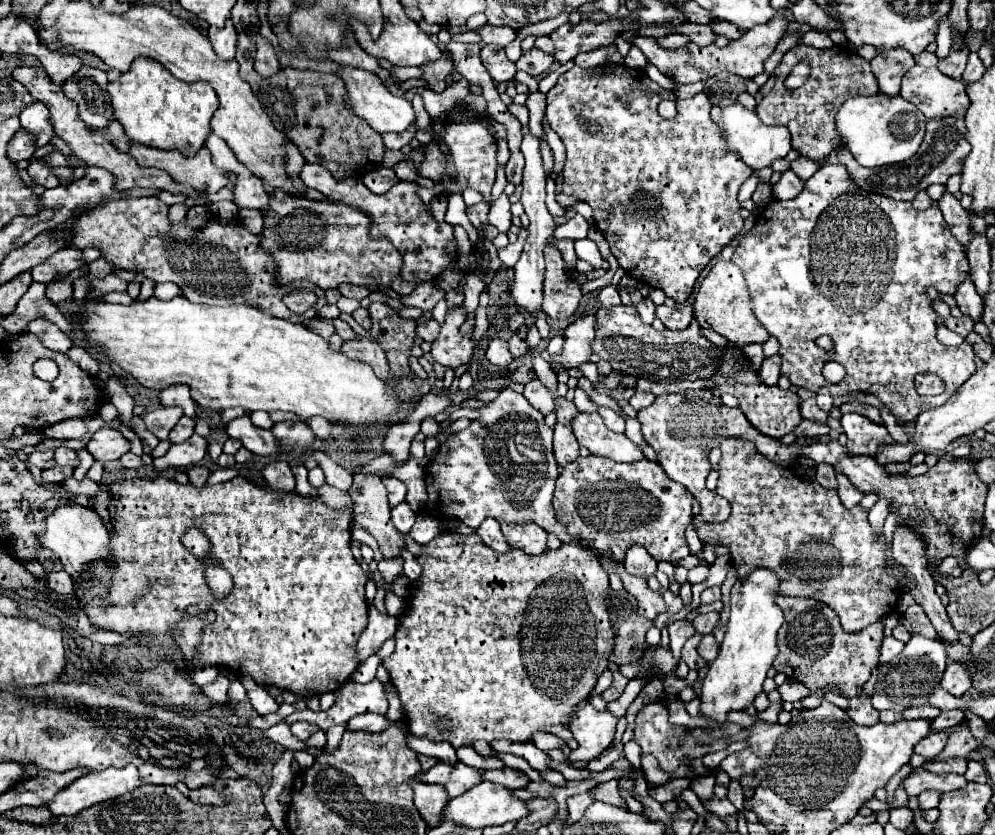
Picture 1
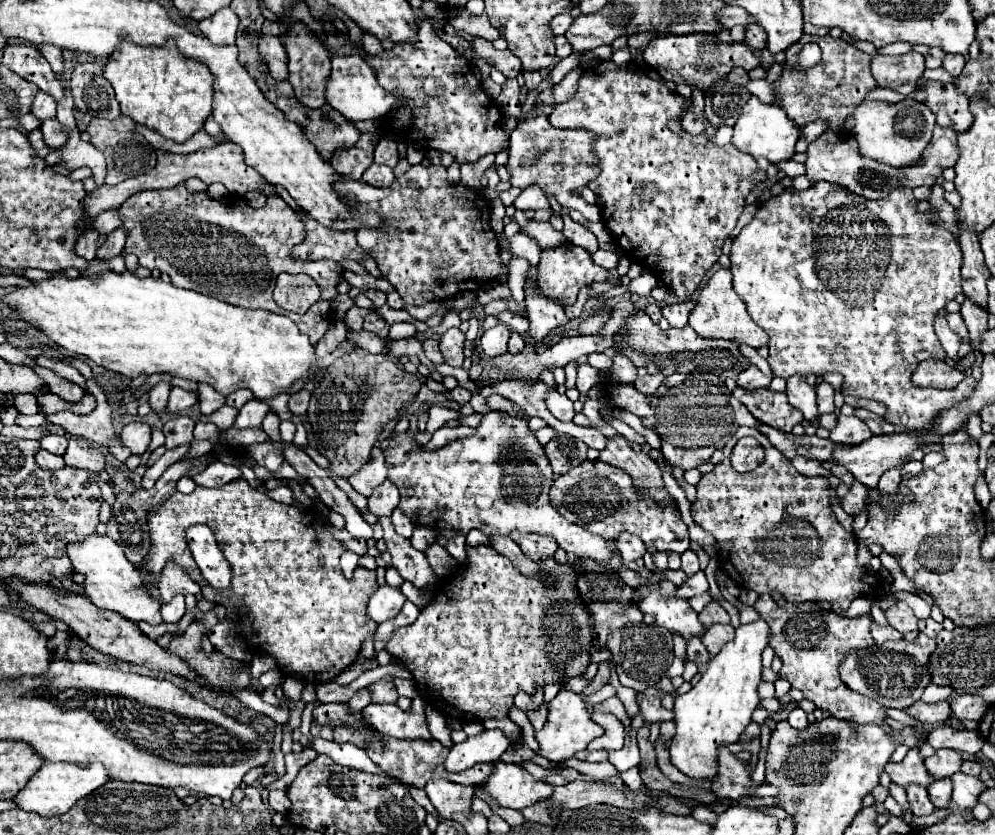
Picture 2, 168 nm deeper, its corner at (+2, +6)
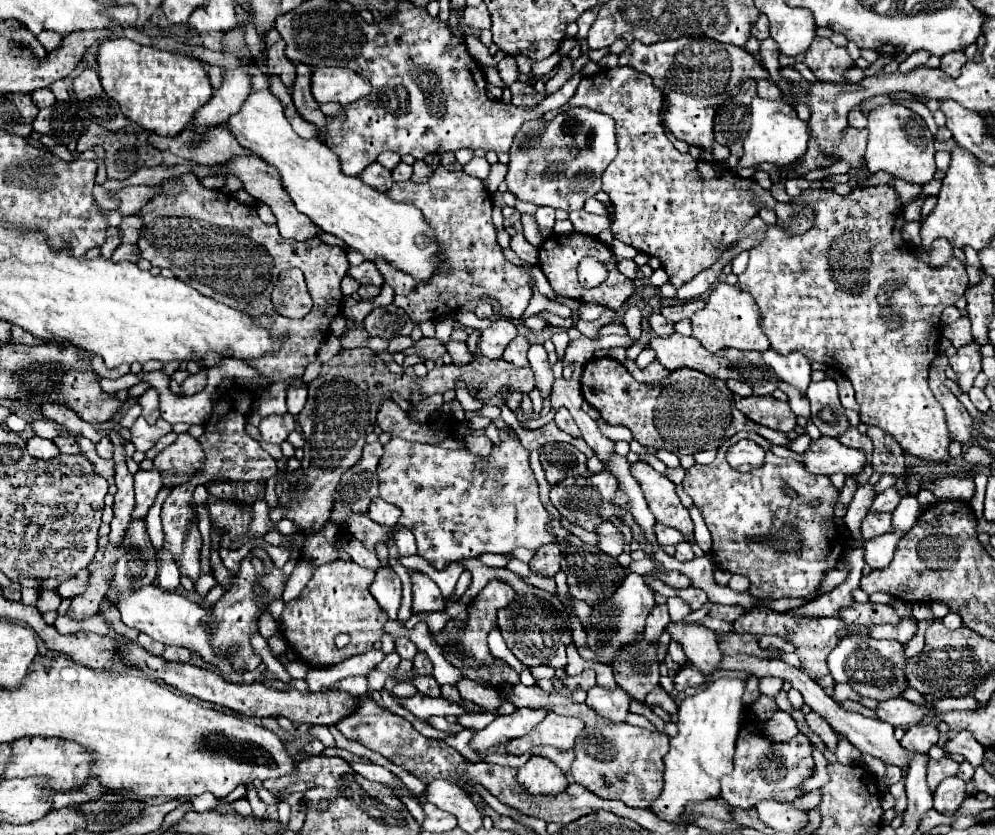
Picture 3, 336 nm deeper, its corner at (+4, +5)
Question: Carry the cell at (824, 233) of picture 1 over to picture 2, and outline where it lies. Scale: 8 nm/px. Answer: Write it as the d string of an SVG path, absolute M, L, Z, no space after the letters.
M817 181L813 183L807 191L785 191L777 197L773 197L771 201L763 203L755 217L751 219L751 223L747 227L741 229L741 233L735 237L729 259L731 259L731 273L733 273L733 289L737 291L737 295L745 301L749 315L753 317L753 321L763 327L769 335L769 365L773 375L789 379L793 375L807 375L813 373L817 377L823 377L825 373L833 373L839 371L845 377L845 385L843 385L843 395L853 395L853 397L869 397L875 401L881 401L887 405L887 415L885 419L889 423L895 425L903 425L909 431L923 431L927 423L933 421L935 413L939 413L939 409L943 409L945 405L949 405L951 401L959 401L963 397L967 397L967 393L971 393L971 389L977 385L975 379L971 376L965 376L951 391L938 391L938 389L921 389L915 387L911 383L911 373L915 371L915 367L925 361L925 359L945 359L945 351L933 331L933 319L937 315L937 311L941 311L957 293L961 293L961 249L959 243L955 241L953 233L945 227L941 227L939 223L931 223L927 217L927 211L919 211L917 209L919 201L913 195L913 189L903 187L901 191L891 193L891 197L887 199L865 199L865 197L855 197L855 193L841 189L835 183L829 181Z

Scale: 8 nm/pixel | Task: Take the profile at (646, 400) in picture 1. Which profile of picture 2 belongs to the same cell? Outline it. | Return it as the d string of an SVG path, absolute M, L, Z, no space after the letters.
M645 375L645 377L639 377L633 385L639 393L645 393L645 395L651 395L657 391L657 387L663 383L663 375Z

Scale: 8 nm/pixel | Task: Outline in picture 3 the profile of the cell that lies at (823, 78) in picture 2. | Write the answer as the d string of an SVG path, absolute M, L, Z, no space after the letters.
M815 38L809 50L805 52L805 64L813 70L817 80L827 80L827 82L845 82L843 74L847 72L849 66L855 62L847 54L845 48L835 46L829 38Z

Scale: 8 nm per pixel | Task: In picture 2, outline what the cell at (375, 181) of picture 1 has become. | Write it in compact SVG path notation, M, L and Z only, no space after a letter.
M373 163L361 177L363 183L367 185L373 185L373 187L387 187L395 181L395 175L393 175L393 169L387 167L387 165L377 165Z

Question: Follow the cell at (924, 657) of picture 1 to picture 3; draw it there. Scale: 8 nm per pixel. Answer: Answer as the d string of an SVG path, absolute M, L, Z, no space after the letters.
M847 636L841 638L835 646L835 650L827 658L829 672L835 682L845 682L859 694L875 700L885 700L885 698L895 698L901 696L901 692L907 688L903 666L903 644L893 642L893 640L875 640L871 636Z

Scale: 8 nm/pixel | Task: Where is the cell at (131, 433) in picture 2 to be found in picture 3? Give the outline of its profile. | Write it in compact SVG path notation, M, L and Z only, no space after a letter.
M139 416L137 422L135 422L135 426L131 428L133 444L135 444L135 448L137 448L139 452L147 452L149 448L155 446L155 442L157 442L161 436L165 436L165 434L169 434L169 432L171 432L171 424L165 422L163 418L159 418L157 424L151 426L151 424L145 422L143 416Z

